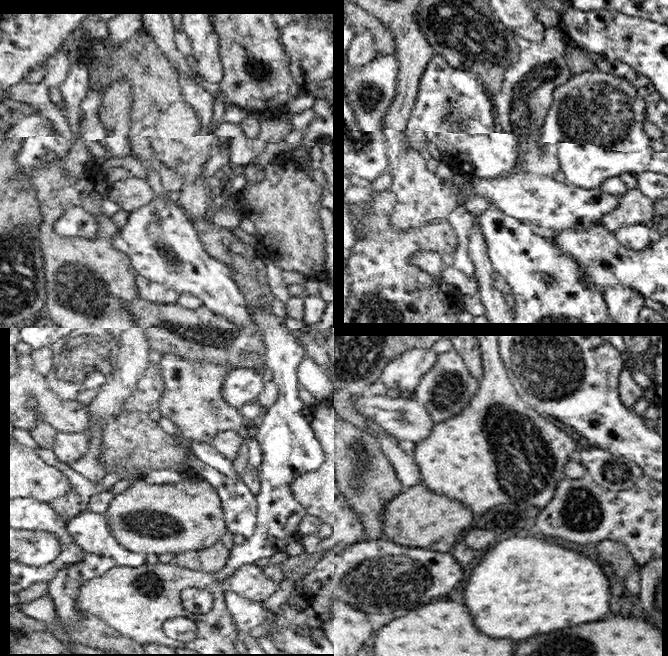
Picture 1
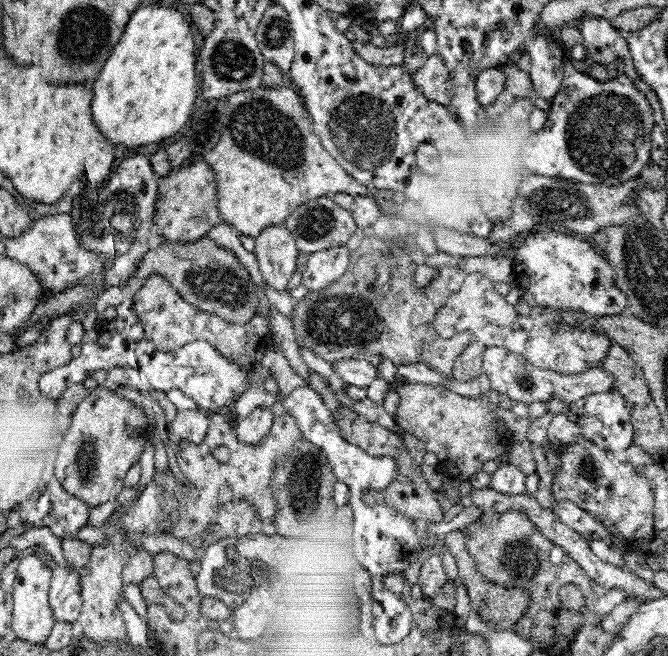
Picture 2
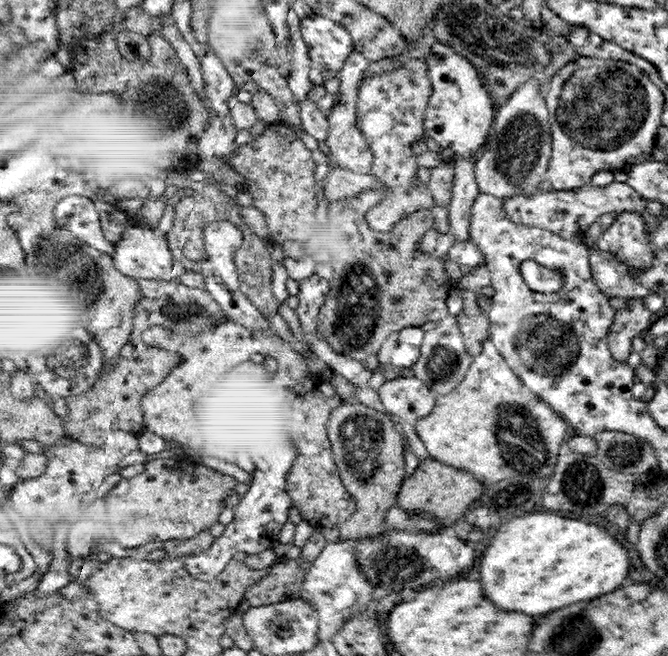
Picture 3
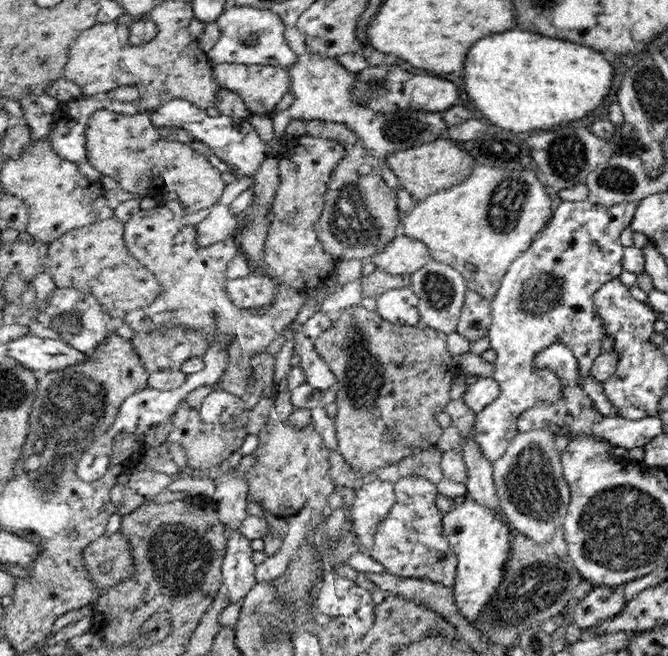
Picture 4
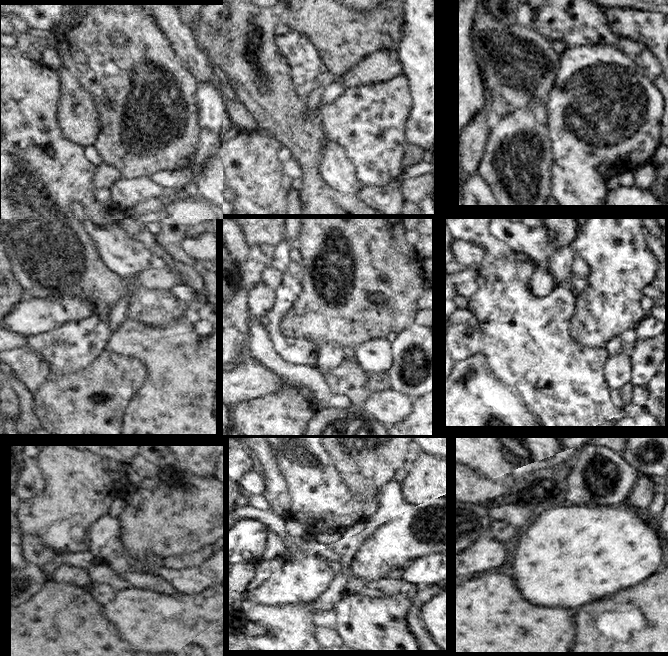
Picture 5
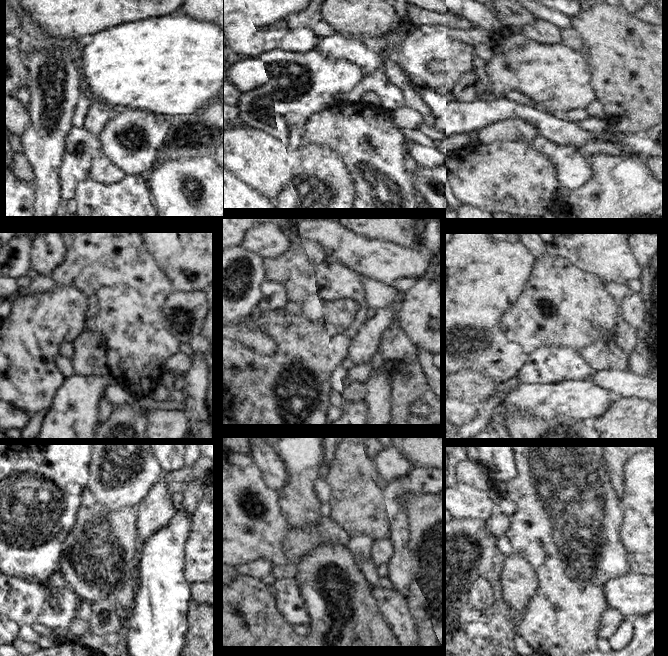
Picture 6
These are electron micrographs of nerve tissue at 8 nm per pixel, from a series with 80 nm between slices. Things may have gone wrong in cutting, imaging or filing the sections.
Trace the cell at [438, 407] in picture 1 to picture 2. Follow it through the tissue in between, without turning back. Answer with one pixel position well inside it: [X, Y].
[317, 223]

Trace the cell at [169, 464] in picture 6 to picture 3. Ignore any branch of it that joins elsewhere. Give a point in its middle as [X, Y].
[557, 343]

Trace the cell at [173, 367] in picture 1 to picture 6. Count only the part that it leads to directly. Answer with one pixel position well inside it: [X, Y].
[476, 276]

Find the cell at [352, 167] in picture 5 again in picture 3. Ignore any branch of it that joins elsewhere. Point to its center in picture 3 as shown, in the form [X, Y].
[348, 145]

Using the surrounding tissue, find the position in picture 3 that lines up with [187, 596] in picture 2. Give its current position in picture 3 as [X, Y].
[25, 406]

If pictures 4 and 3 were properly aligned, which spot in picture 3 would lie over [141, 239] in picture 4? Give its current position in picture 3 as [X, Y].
[159, 412]

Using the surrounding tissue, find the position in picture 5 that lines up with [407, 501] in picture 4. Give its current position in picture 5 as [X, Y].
[365, 162]

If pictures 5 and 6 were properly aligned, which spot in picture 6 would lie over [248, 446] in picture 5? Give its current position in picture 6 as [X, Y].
[434, 203]

